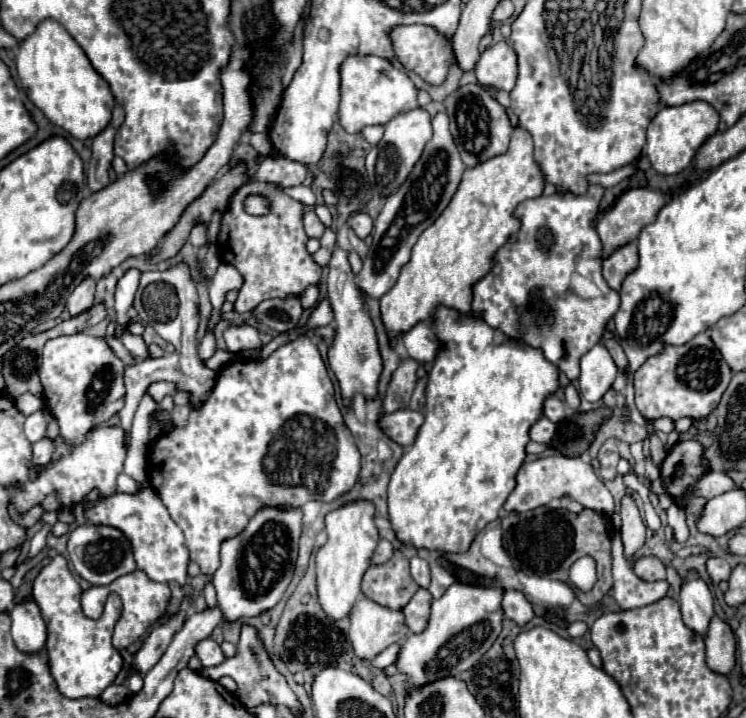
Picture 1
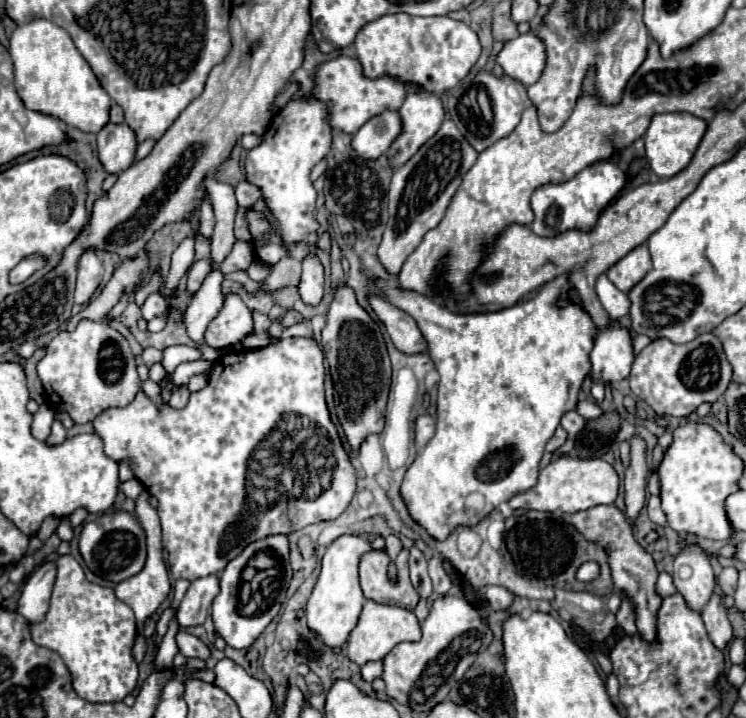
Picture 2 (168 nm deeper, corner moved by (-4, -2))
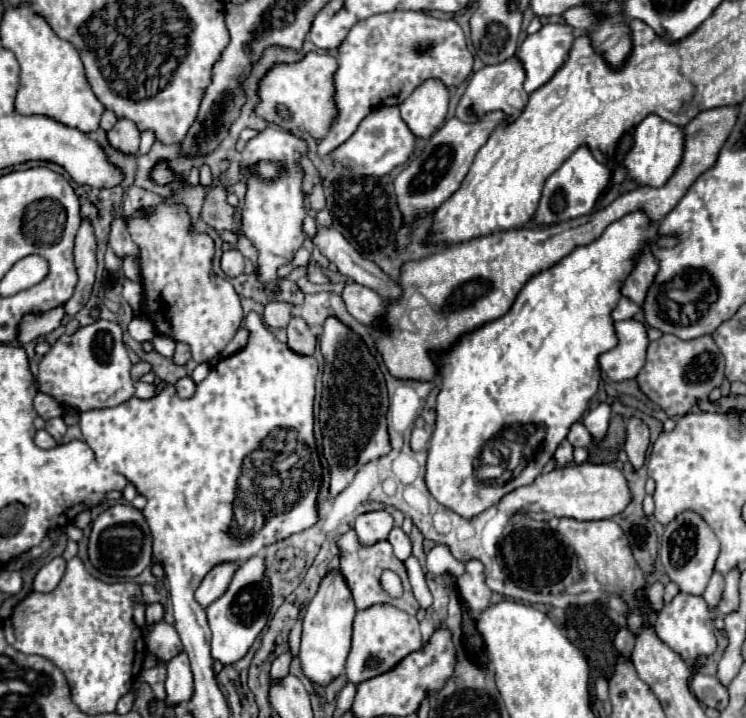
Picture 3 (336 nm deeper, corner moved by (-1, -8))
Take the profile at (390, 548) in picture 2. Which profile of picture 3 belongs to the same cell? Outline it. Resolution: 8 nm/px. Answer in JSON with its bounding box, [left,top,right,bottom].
[387,526,413,562]

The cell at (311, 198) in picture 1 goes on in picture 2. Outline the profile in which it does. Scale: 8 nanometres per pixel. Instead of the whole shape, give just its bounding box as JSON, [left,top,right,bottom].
[236,182,262,210]

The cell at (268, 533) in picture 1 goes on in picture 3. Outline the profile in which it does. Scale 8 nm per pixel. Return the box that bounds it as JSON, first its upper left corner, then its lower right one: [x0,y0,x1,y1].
[207,556,271,666]

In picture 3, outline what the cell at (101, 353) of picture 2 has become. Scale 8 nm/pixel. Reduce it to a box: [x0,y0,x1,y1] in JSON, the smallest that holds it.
[39,320,135,412]

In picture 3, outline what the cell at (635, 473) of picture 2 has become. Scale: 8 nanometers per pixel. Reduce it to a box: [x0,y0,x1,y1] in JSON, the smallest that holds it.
[625,418,649,468]

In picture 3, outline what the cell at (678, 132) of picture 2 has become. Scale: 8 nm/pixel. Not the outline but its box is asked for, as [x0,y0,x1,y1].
[623,114,683,186]

